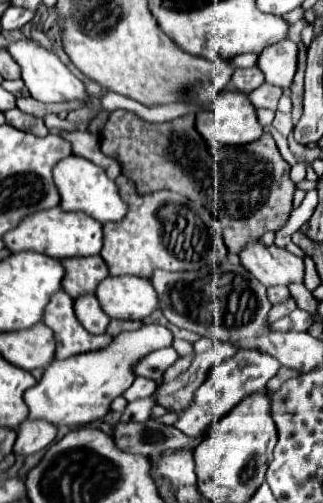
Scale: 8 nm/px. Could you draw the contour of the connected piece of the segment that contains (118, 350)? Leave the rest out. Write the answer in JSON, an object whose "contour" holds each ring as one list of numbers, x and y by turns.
{"contour":[[143,324,143,328,135,332,123,332,115,336,111,346,105,350,79,354,67,360,53,360,45,368,41,382,25,392,25,404,29,406,27,420,45,420,57,428,79,428,103,418,109,412,111,402,133,384,133,362,157,348,169,346,171,342,173,334,165,326]]}

